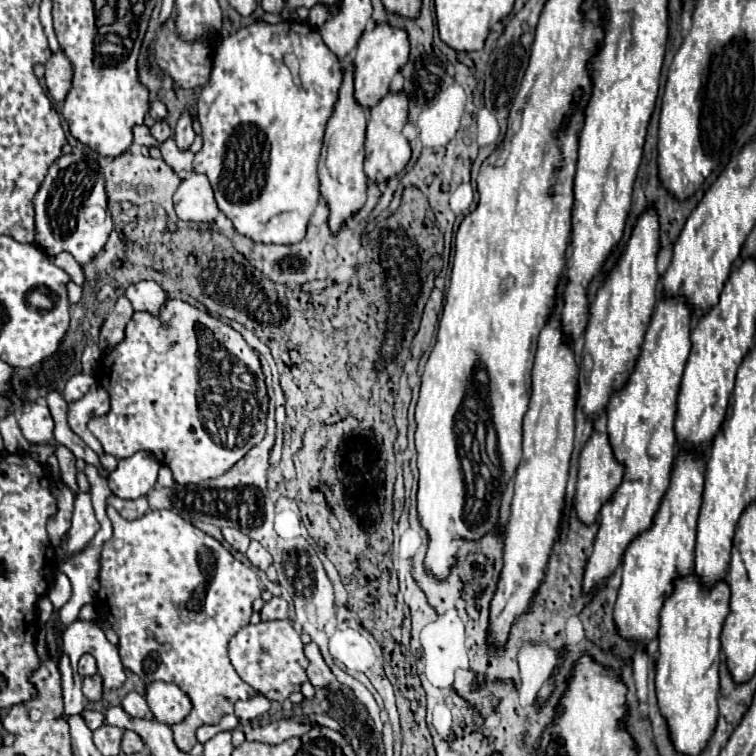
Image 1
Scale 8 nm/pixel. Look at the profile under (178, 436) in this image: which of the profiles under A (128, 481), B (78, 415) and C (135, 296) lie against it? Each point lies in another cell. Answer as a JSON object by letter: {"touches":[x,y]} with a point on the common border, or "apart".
{"A":{"touches":[146,450]},"B":{"touches":[100,415]},"C":{"touches":[150,313]}}

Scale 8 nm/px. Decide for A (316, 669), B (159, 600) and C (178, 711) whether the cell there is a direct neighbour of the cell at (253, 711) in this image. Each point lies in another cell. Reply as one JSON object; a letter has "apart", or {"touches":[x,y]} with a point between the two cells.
{"A":"apart","B":{"touches":[241,700]},"C":"apart"}

